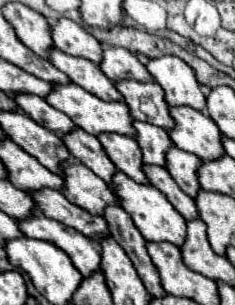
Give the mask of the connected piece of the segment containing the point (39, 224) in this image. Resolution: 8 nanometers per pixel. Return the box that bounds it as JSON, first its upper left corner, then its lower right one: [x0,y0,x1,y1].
[18,212,102,278]

